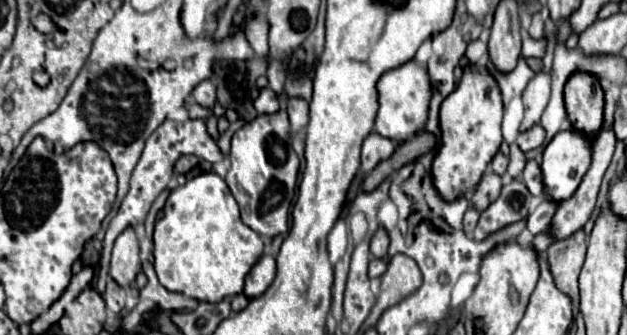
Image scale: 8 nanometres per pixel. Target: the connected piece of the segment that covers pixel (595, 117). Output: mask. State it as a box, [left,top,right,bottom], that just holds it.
[565,73,603,139]

